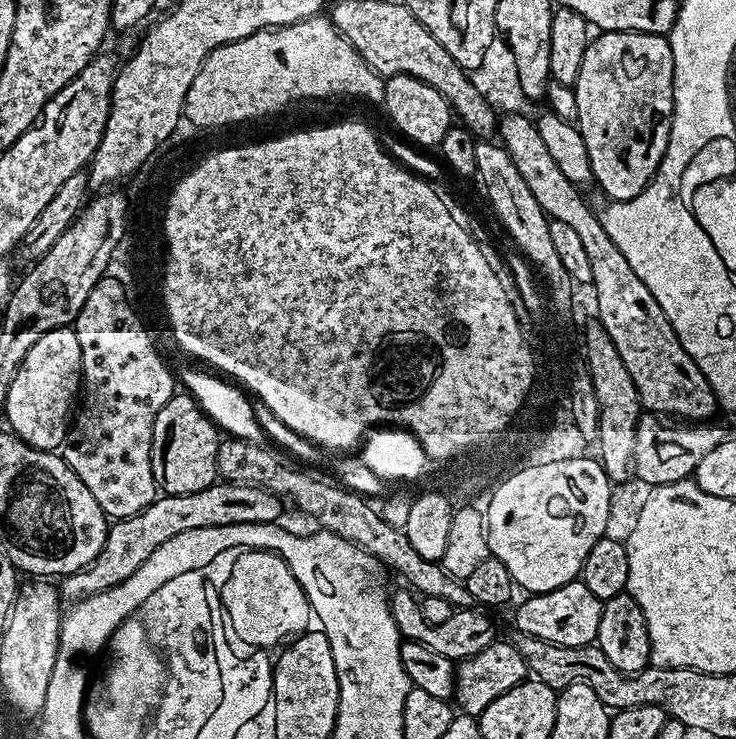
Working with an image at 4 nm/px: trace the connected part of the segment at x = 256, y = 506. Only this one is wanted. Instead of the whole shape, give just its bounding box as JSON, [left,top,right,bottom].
[58,482,286,601]

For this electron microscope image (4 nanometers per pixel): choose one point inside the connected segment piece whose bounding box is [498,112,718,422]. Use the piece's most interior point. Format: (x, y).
(668, 381)

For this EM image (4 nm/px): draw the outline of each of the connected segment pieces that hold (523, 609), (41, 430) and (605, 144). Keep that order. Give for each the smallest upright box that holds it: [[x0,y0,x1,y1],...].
[[516,578,604,647],[2,327,82,452],[574,32,674,202]]

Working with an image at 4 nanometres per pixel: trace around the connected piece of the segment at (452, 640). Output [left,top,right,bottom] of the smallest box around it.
[390,587,498,662]

